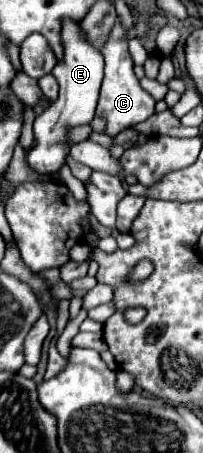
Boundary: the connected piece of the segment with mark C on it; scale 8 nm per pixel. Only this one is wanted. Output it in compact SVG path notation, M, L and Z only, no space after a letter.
M117 19L115 27L111 29L111 35L103 47L103 57L105 57L105 79L101 85L101 97L97 105L97 115L107 119L107 135L117 135L125 127L133 127L147 117L155 113L155 99L141 89L139 79L133 73L133 59L129 57L127 51L127 31L121 27L121 19Z

